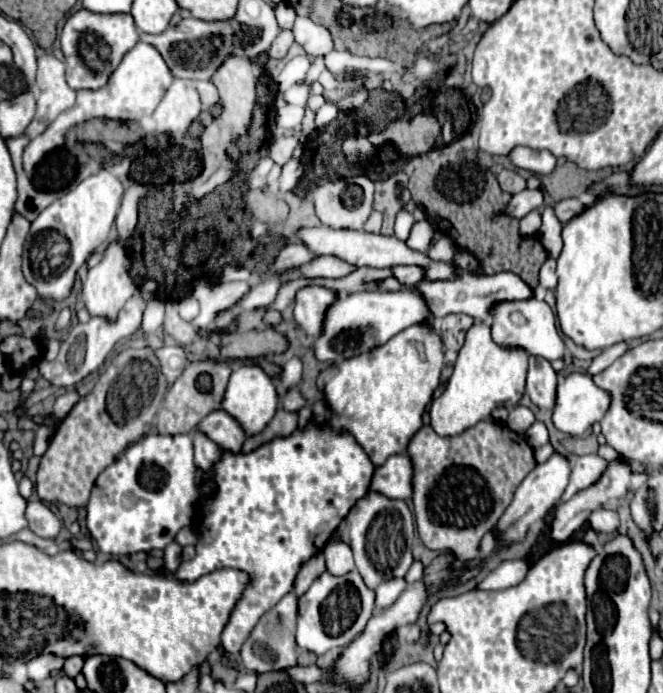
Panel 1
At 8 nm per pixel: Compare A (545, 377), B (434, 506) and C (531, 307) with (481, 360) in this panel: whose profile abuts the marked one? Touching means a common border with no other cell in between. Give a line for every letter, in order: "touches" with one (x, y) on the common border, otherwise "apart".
A: touches (526, 375)
B: touches (460, 432)
C: touches (504, 346)

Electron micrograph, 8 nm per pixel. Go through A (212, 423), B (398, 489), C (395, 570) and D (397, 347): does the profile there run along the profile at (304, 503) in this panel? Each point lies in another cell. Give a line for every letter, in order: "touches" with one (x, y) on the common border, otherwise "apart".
A: touches (231, 453)
B: touches (371, 478)
C: touches (347, 514)
D: touches (355, 440)

